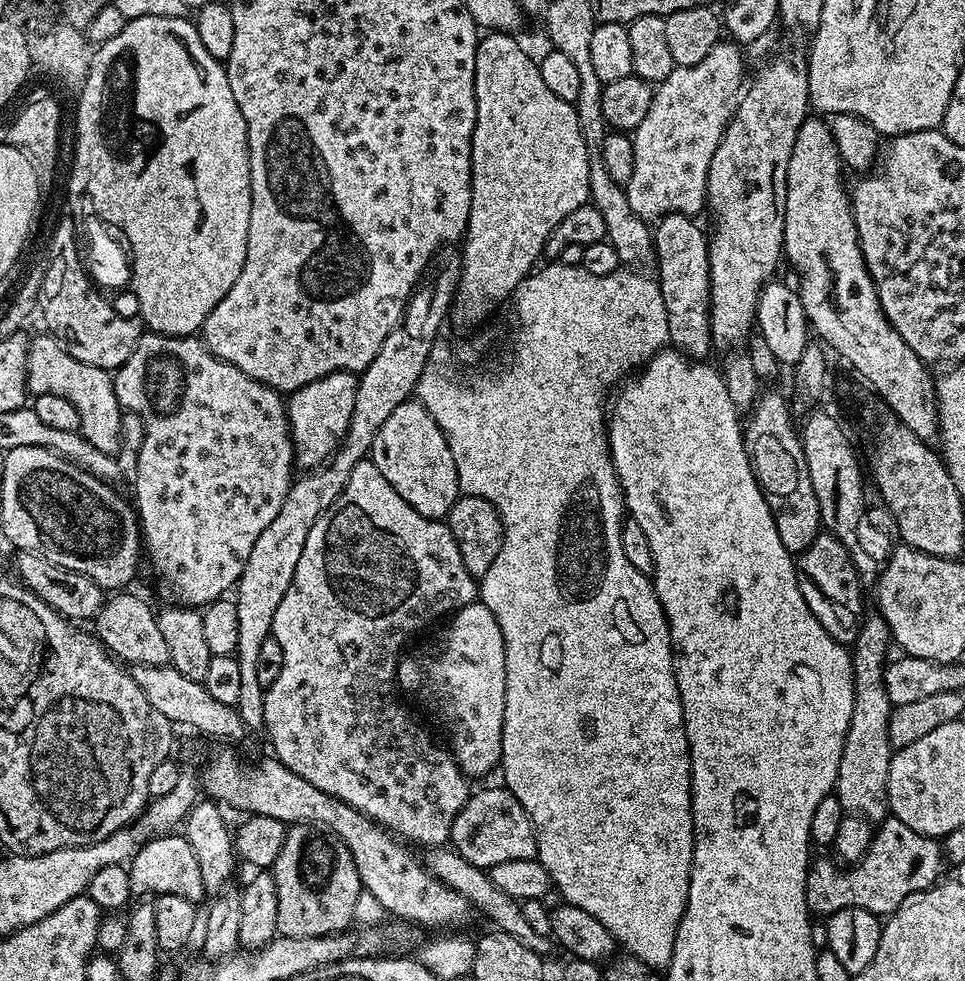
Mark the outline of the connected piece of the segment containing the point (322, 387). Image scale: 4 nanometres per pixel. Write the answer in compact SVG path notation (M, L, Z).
M332 372L318 378L287 397L288 430L292 438L294 460L304 470L317 469L329 463L333 452L341 445L341 440L350 426L354 412L357 373Z

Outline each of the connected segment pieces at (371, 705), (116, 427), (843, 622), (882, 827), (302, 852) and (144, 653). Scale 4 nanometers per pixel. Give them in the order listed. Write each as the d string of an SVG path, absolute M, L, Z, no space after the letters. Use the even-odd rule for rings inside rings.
M372 459L360 460L351 471L349 481L338 494L337 500L314 522L313 529L306 537L297 569L294 570L293 581L290 582L285 597L274 613L271 635L278 642L278 646L282 646L282 674L278 674L277 681L273 682L264 693L265 716L262 728L264 732L268 731L268 740L276 751L273 752L275 759L281 760L287 768L294 770L294 774L306 778L306 782L318 786L318 790L330 794L336 800L346 802L352 808L357 808L377 824L399 834L405 841L413 840L416 844L428 844L429 849L447 845L452 835L454 818L458 818L458 810L462 810L462 806L469 798L470 780L458 766L451 751L441 741L440 745L404 709L403 702L396 697L397 689L394 687L397 683L396 665L402 659L400 651L403 650L404 643L415 632L422 631L427 624L432 624L435 620L443 621L449 614L455 614L459 608L473 603L477 596L477 577L472 576L470 570L466 570L466 566L462 566L462 554L458 554L454 534L448 529L447 523L444 520L431 520L418 514L418 510L414 510L414 506L410 506L406 498L402 498L402 494L398 494L398 490L394 490L394 486L386 482L386 478L382 478L382 473L378 471L378 466L374 466Z
M51 334L31 337L28 345L28 391L33 397L42 394L62 394L62 398L67 398L73 406L78 409L80 415L80 427L84 437L90 442L90 446L98 446L98 450L111 452L113 454L121 451L121 415L122 409L116 391L112 385L114 376L107 368L90 366L86 362L78 362L66 351L64 345Z
M824 530L814 538L814 542L810 542L810 546L806 546L804 552L795 557L794 563L796 581L802 590L802 598L806 598L806 606L810 606L810 614L814 614L818 622L822 622L822 630L826 630L826 634L830 634L830 638L834 638L839 644L845 646L855 644L866 609L864 609L864 596L860 593L862 591L860 573L856 570L856 563L852 561L850 549L838 537Z
M895 818L879 821L860 863L841 866L832 860L813 859L806 878L809 913L816 915L817 912L820 918L827 918L843 908L865 908L877 914L890 914L902 906L910 894L926 890L942 875L941 845L933 837L918 834L918 830L910 830L906 822Z
M294 824L288 828L286 838L282 842L282 850L278 850L278 858L272 863L270 869L276 889L278 890L278 926L277 933L281 936L289 936L290 938L318 938L319 936L334 936L345 931L344 928L352 920L352 915L357 915L358 905L360 903L360 893L362 885L360 875L356 869L356 863L352 857L352 851L342 843L341 840L333 838L327 831L321 830L319 827L311 824Z
M132 590L117 591L105 599L100 613L94 618L95 635L113 657L119 658L127 665L141 664L144 667L167 665L168 652L166 641L158 628L157 609L152 609L142 597L128 591Z

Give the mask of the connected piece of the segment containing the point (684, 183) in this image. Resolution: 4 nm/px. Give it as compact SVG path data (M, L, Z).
M721 42L710 50L710 54L706 54L706 58L702 58L702 62L695 66L675 67L664 81L655 85L650 110L646 110L646 118L642 118L640 125L631 133L634 174L630 174L626 191L630 208L638 218L655 222L675 212L696 218L700 211L705 211L710 158L714 158L714 150L718 150L718 142L732 118L734 105L745 83L744 56L740 52L743 52L741 45Z

